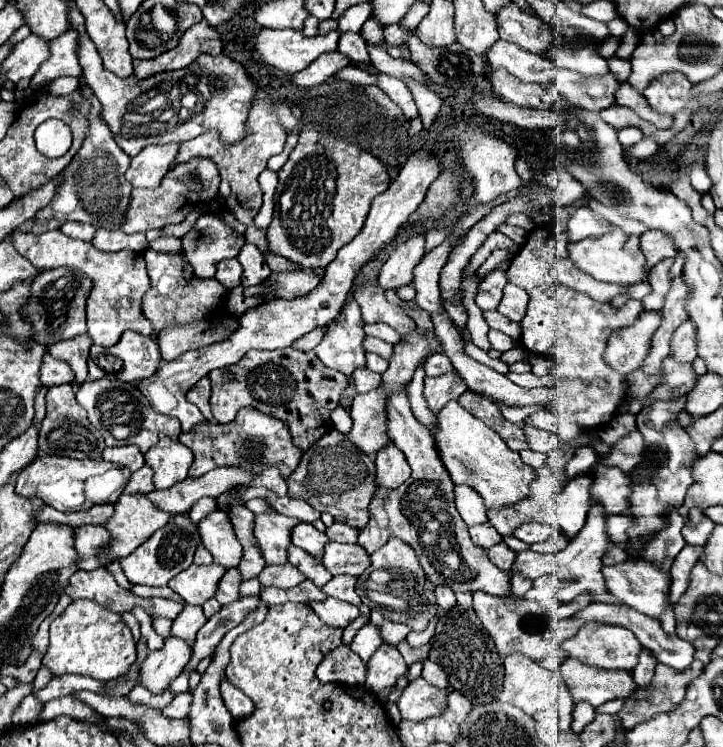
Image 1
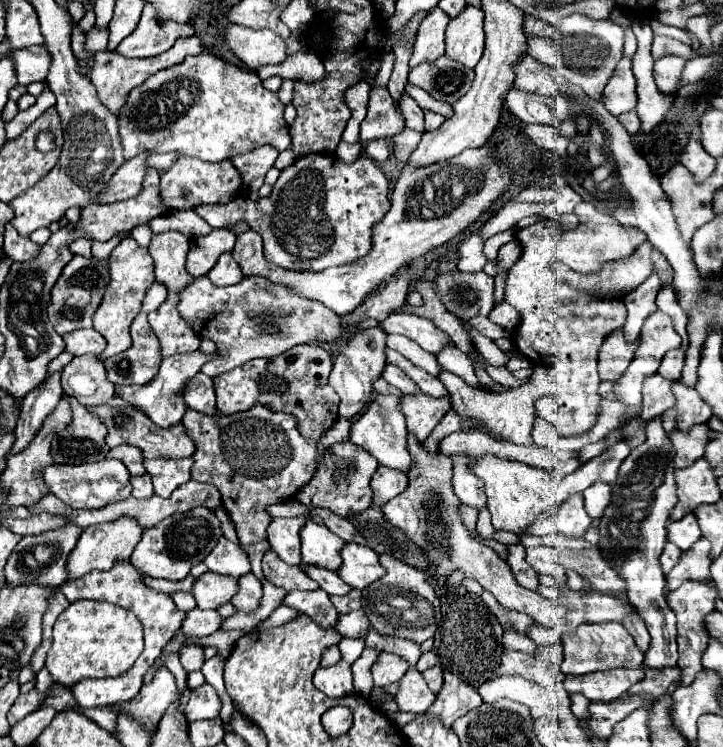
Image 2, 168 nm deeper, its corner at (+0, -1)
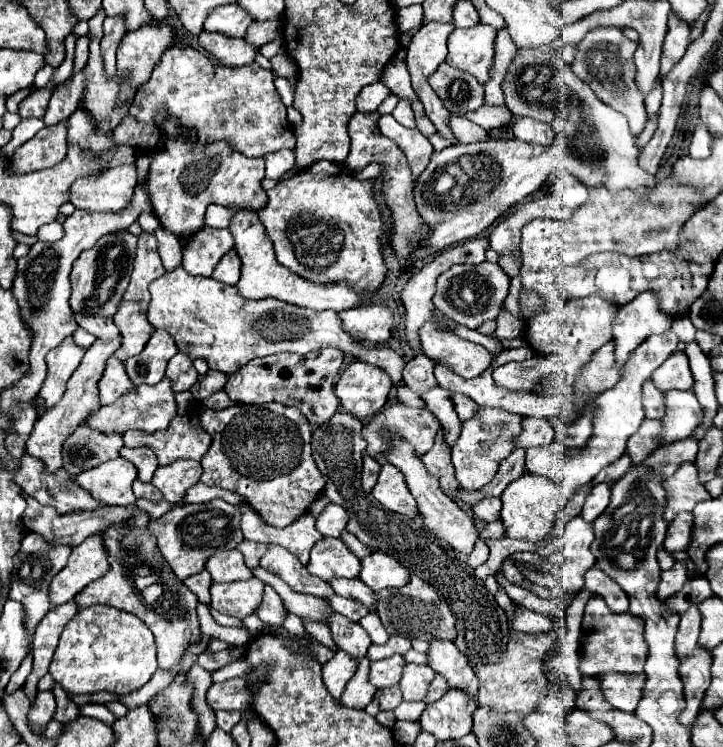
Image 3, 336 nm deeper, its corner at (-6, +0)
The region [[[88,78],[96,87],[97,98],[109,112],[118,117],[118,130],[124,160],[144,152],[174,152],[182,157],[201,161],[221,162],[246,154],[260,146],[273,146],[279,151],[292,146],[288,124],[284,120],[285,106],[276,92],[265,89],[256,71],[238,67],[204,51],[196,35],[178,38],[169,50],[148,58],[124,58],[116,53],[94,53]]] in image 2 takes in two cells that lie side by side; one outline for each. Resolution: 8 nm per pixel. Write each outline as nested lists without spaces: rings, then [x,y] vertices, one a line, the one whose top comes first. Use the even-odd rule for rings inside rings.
[[[196,35],[188,36],[187,38],[178,38],[175,44],[169,50],[158,54],[158,56],[148,58],[124,58],[116,53],[105,52],[94,53],[94,61],[91,68],[87,68],[88,78],[93,86],[96,87],[97,98],[100,99],[109,112],[112,112],[116,117],[119,117],[121,109],[126,104],[127,98],[136,88],[143,84],[147,77],[156,74],[160,70],[176,66],[189,56],[198,56],[204,51],[201,39]]]
[[[203,51],[198,56],[186,57],[184,62],[147,77],[143,84],[130,92],[118,117],[124,160],[144,152],[174,152],[182,157],[221,162],[256,150],[260,146],[269,145],[279,151],[287,150],[292,142],[288,124],[284,120],[284,109],[285,106],[276,92],[263,87],[256,71],[235,66]]]

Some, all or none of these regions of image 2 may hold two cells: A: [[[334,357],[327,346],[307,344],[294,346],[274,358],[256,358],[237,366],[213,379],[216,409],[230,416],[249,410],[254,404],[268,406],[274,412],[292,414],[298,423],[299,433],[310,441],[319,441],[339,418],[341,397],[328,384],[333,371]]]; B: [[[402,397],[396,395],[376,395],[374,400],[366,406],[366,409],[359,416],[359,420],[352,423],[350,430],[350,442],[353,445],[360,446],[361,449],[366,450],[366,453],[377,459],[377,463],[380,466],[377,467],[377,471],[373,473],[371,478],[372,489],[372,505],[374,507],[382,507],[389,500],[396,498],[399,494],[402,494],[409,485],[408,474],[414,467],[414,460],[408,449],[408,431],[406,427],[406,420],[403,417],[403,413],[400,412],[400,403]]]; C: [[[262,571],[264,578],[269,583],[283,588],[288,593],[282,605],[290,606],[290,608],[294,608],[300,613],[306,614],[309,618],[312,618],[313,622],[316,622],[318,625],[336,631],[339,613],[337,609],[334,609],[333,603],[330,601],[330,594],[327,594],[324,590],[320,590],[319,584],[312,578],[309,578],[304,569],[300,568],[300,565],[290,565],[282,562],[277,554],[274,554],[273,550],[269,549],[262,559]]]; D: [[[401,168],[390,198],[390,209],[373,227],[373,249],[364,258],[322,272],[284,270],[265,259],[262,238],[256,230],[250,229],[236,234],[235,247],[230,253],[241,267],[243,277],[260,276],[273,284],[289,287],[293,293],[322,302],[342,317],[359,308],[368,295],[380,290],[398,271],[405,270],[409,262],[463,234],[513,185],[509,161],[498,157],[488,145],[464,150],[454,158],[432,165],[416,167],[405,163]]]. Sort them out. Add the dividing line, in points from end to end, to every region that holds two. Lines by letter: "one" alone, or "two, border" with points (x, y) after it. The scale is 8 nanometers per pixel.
A: one
B: two, border (380, 465), (399, 469), (407, 475)
C: two, border (319, 589), (292, 590), (288, 593)
D: one

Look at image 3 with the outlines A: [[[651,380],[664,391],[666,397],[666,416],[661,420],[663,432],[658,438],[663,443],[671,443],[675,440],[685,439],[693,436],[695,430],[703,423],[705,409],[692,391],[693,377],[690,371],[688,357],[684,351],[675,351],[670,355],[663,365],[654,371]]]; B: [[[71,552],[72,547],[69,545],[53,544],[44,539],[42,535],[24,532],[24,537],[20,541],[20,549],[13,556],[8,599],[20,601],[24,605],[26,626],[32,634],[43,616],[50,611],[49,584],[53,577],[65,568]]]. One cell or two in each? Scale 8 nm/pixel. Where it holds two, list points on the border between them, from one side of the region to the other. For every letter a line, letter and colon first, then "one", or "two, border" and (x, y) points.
A: two, border (691, 390), (670, 389), (664, 392)
B: one

